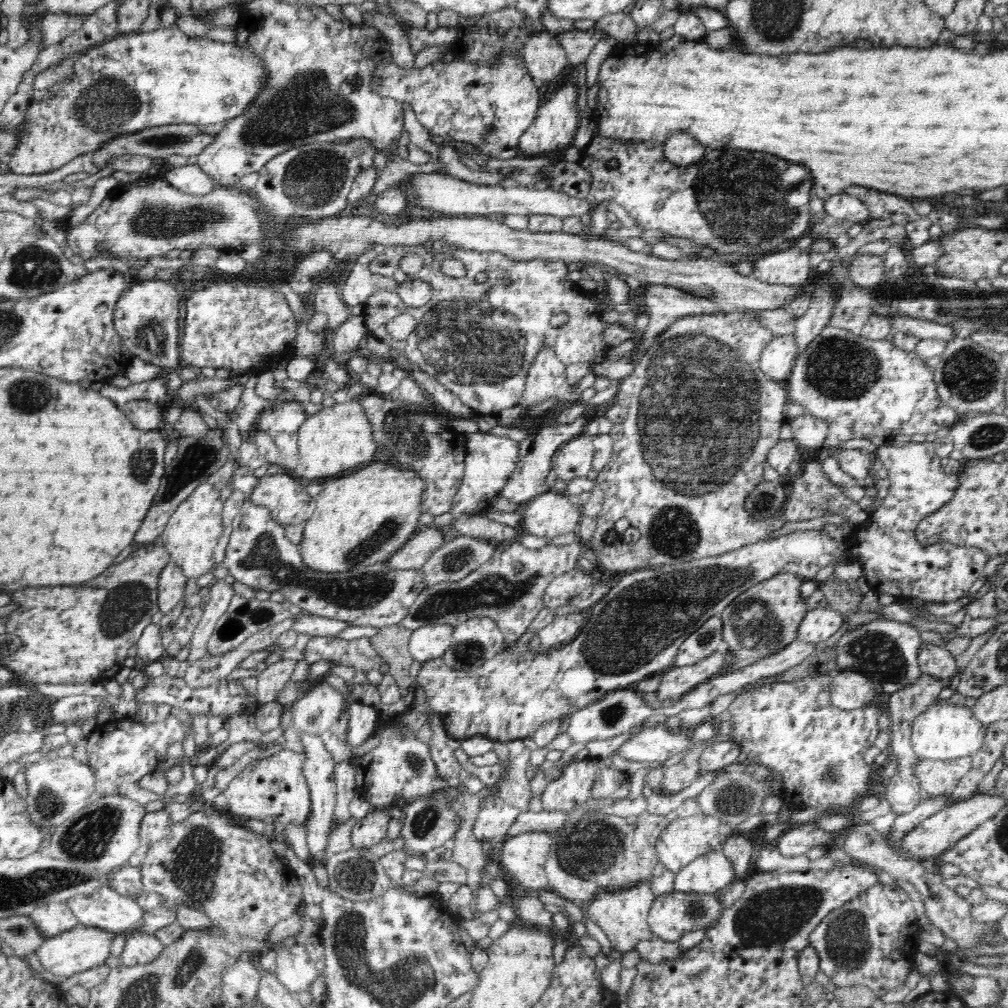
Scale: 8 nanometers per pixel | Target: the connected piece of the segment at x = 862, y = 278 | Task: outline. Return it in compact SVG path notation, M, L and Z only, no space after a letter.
M865 254L862 257L855 255L849 268L850 280L866 291L871 292L885 278L883 255Z

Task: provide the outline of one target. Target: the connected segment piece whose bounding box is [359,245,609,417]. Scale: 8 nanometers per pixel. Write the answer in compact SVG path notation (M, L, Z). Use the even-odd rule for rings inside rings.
M402 245L387 246L370 262L370 272L392 279L394 285L420 279L430 285L433 296L424 306L410 308L394 288L374 292L359 308L365 318L368 335L380 340L390 338L387 322L398 314L412 315L416 319L416 328L400 342L398 348L407 358L416 358L416 366L420 370L460 396L474 414L496 417L501 410L519 404L529 366L544 347L554 349L565 366L590 362L592 357L609 350L603 339L608 324L601 317L603 307L566 278L569 271L561 260L514 261L498 251L458 248L454 258L462 260L466 274L462 278L450 278L442 274L438 263L441 256L446 256L443 252L435 253L433 260L424 263L417 274L405 274L399 269L398 262L406 251L407 247ZM479 272L487 272L487 281L479 283L475 280ZM503 277L510 278L511 282L503 281ZM560 312L568 315L568 321L555 328L550 324L550 318Z

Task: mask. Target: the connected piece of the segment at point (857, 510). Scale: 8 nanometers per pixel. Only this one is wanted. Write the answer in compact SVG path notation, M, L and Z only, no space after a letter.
M817 460L802 465L798 478L792 482L792 490L786 498L780 516L788 522L800 522L822 517L827 513L838 514L848 519L852 525L862 524L870 518L870 514L861 510L860 506L844 496L843 489L832 483L824 473L823 463Z

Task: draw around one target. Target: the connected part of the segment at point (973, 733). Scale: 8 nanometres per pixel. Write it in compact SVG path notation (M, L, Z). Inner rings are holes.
M935 700L922 714L916 716L911 732L911 745L916 758L948 760L973 755L982 748L987 725L974 717L971 709L957 706L949 700L936 704Z

